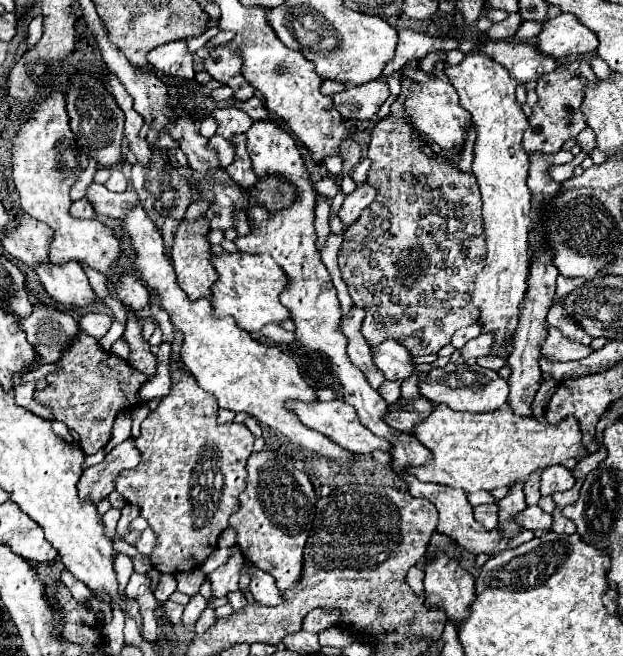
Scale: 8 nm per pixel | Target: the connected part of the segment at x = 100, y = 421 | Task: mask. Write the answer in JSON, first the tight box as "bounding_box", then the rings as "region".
{"bounding_box":[35,333,147,455],"region":[[[79,333],[79,339],[57,361],[59,369],[47,375],[47,387],[35,391],[35,401],[49,407],[55,419],[63,421],[71,431],[79,435],[81,449],[91,455],[111,439],[115,415],[121,409],[133,409],[139,405],[139,387],[147,381],[145,375],[131,369],[127,361],[119,359],[111,351],[103,351],[99,343],[87,333]]]}

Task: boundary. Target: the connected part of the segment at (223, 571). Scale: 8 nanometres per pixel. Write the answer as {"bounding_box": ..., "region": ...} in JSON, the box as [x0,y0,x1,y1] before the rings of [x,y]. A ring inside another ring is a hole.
{"bounding_box":[209,551,243,599],"region":[[[235,551],[227,563],[223,563],[217,571],[209,575],[211,585],[213,585],[213,599],[225,597],[231,591],[239,589],[239,569],[243,565],[243,555],[241,551]]]}

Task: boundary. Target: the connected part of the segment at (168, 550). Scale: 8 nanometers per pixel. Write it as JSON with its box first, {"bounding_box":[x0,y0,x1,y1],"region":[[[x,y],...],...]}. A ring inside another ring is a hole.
{"bounding_box":[115,329,253,573],"region":[[[175,329],[175,341],[171,351],[171,377],[173,385],[169,395],[165,395],[155,411],[141,423],[141,437],[137,437],[137,449],[143,453],[143,459],[137,467],[119,473],[115,479],[115,489],[127,499],[127,503],[137,505],[141,517],[149,521],[153,531],[157,533],[157,547],[149,555],[153,567],[161,573],[181,573],[195,567],[211,555],[217,547],[219,535],[229,527],[229,517],[237,513],[237,497],[245,491],[247,477],[247,459],[253,451],[253,433],[245,423],[219,423],[217,421],[217,399],[203,391],[193,375],[189,375],[179,365],[181,351],[181,331]]]}

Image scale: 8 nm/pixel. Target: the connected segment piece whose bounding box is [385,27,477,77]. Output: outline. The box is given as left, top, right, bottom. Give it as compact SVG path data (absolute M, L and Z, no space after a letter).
M397 27L399 31L399 43L397 43L397 53L395 57L385 65L385 77L389 77L393 71L399 71L405 67L407 61L411 61L413 57L417 59L423 59L427 53L431 51L451 51L451 49L461 49L463 53L471 51L473 45L477 41L457 41L453 37L449 39L441 39L441 37L429 37L429 35L423 35L423 33L417 33L417 31L411 31L411 29L403 29L403 27Z

